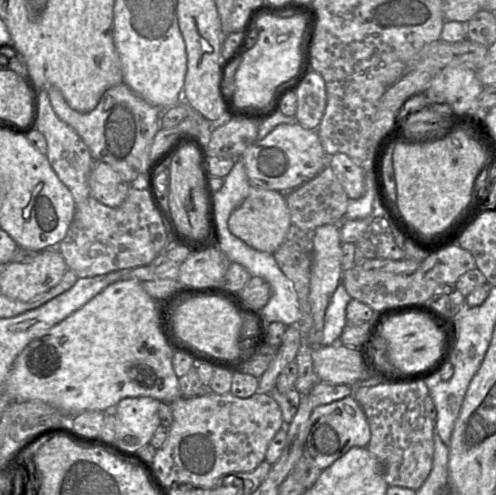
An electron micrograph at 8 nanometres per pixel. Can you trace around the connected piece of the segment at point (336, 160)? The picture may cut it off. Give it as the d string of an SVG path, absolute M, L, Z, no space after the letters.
M344 153L328 157L328 165L335 173L349 199L360 198L365 192L364 169Z

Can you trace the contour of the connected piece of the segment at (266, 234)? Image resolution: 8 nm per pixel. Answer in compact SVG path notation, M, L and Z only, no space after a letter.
M253 188L228 220L230 232L250 247L274 254L283 243L290 228L290 210L283 193L275 190Z

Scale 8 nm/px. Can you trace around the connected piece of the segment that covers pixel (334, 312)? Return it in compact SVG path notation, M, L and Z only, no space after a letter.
M340 283L332 294L324 315L322 345L339 343L339 337L346 326L346 306L351 299L344 285Z

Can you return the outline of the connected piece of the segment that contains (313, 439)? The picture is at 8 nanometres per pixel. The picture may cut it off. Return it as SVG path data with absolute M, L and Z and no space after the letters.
M353 395L313 408L308 420L305 449L320 470L329 467L352 447L367 447L370 427L363 409Z

